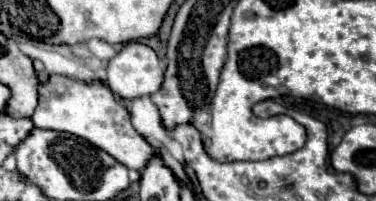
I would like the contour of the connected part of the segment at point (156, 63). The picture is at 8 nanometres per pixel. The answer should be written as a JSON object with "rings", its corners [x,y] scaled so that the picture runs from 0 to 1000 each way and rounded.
{"rings":[[[340,209],[287,318],[287,428],[330,498],[415,468],[431,378],[426,289],[372,209]]]}

